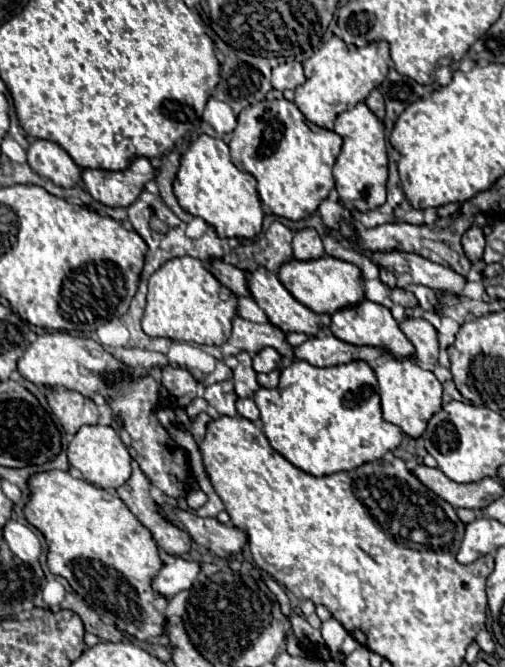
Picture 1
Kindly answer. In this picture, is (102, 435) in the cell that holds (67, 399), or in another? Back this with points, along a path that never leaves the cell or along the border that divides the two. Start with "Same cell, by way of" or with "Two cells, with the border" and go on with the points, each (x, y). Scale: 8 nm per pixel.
Two cells, with the border (73, 435), (77, 433), (77, 430), (79, 430), (81, 426), (95, 425), (98, 423)

